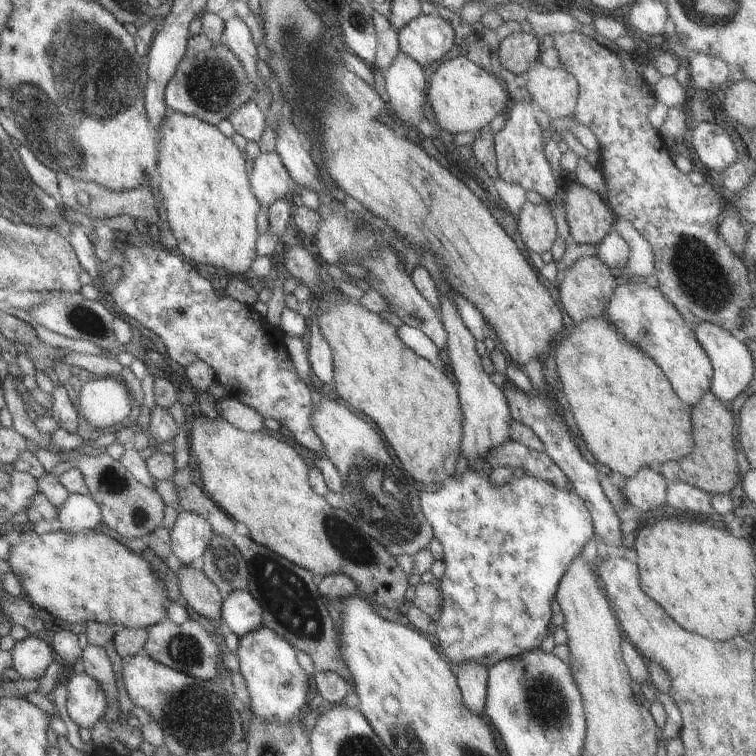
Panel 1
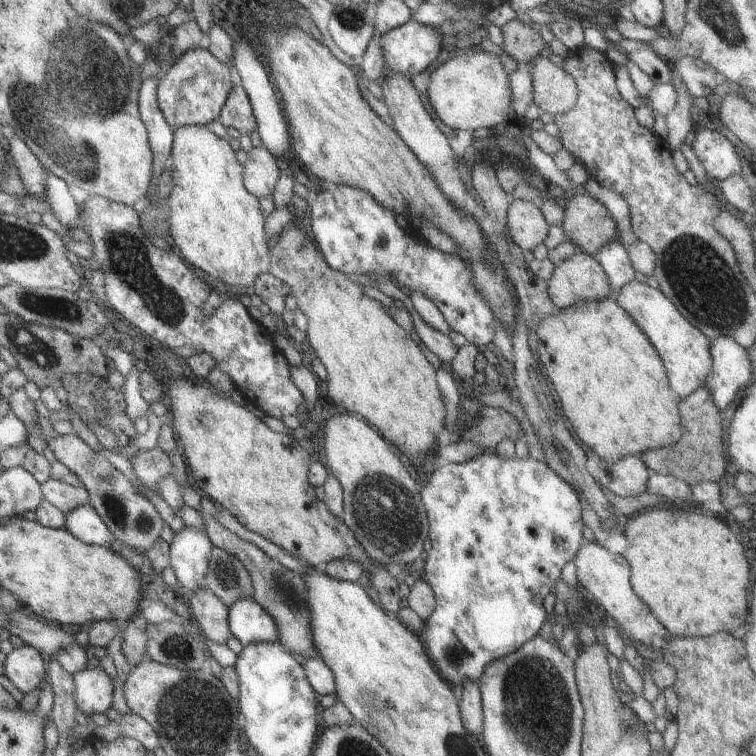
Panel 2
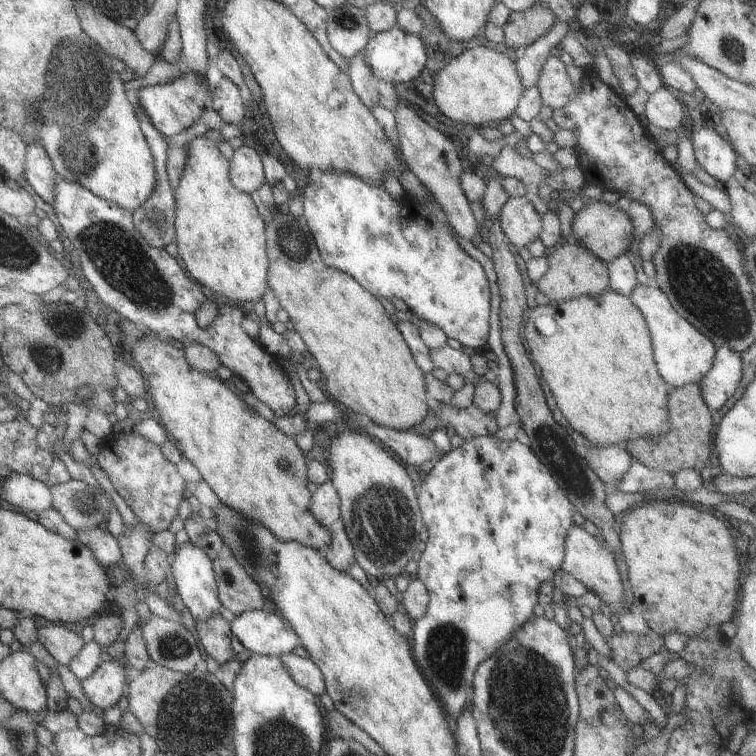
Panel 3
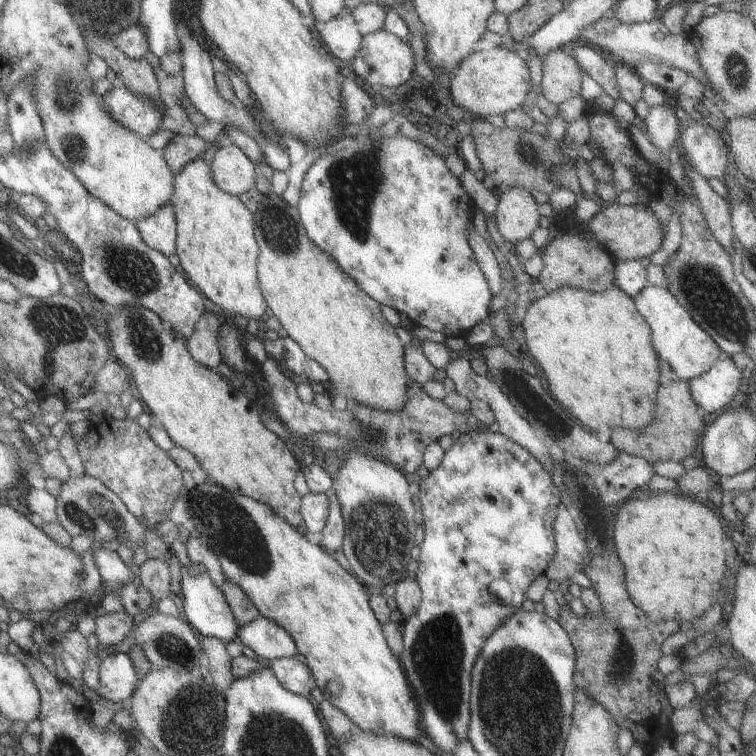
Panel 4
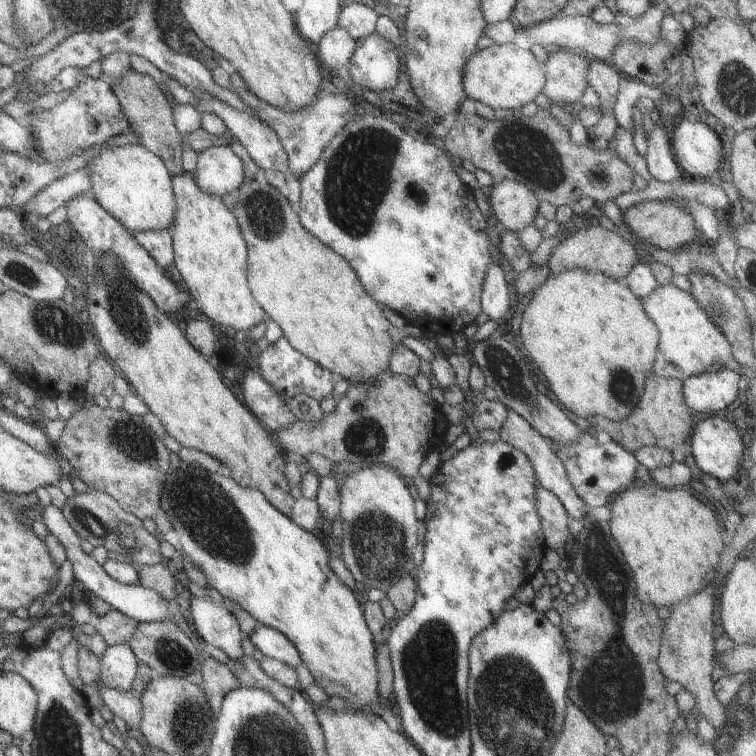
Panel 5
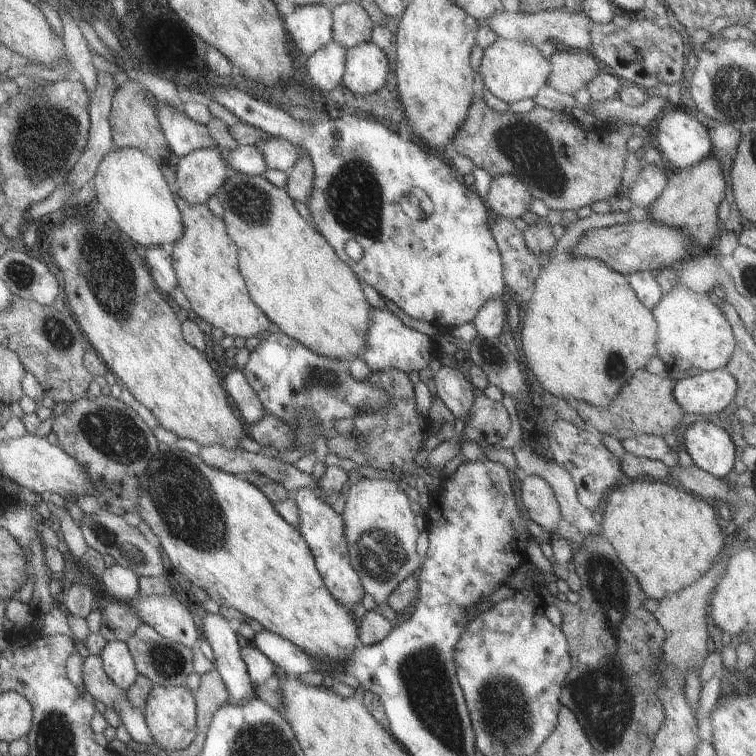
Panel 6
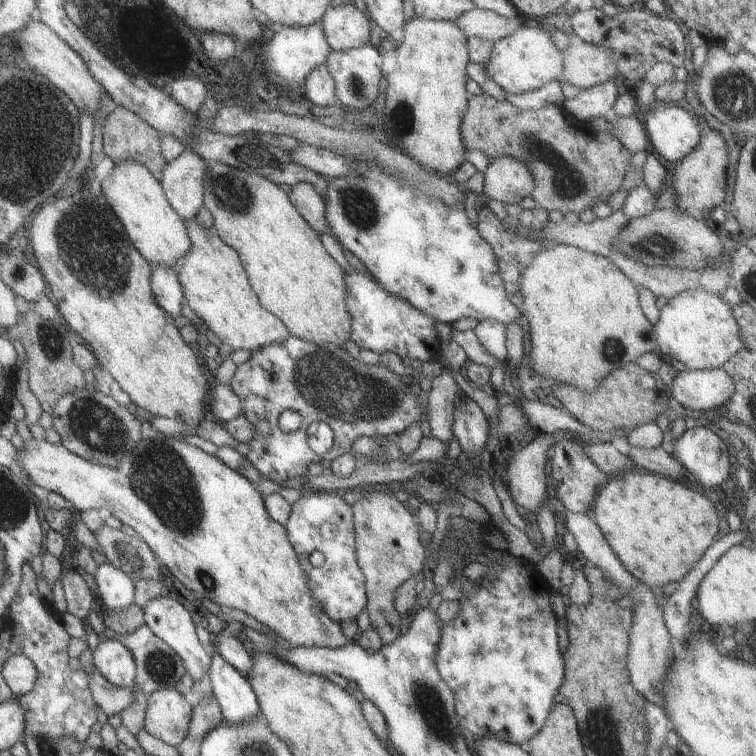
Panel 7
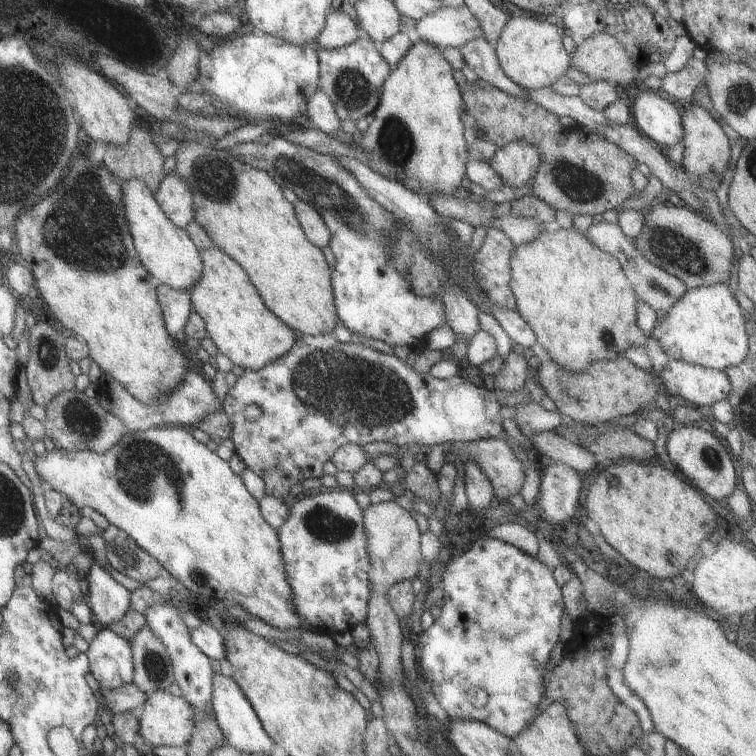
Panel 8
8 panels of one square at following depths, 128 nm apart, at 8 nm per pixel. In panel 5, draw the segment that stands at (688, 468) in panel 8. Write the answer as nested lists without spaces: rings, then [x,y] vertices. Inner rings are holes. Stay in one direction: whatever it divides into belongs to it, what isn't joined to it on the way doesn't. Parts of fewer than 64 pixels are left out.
[[[712,414],[706,420],[699,422],[695,428],[692,428],[689,446],[697,468],[702,473],[713,476],[721,482],[730,478],[738,478],[737,470],[742,463],[743,450],[745,450],[745,445],[741,441],[741,429],[742,427],[728,419],[717,418]]]

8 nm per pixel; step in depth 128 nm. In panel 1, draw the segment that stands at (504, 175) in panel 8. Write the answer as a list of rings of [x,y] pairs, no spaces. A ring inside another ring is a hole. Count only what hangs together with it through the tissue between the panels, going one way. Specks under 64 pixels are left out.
[[[525,200],[517,211],[516,230],[529,252],[548,251],[557,236],[548,202],[532,204]]]

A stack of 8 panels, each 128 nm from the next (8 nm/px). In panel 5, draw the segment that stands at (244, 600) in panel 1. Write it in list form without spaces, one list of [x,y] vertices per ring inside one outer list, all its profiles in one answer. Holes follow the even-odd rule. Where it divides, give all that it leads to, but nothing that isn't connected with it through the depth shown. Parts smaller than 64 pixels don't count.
[[[257,625],[248,634],[248,639],[263,656],[278,660],[287,666],[295,668],[300,660],[292,642],[271,627]]]

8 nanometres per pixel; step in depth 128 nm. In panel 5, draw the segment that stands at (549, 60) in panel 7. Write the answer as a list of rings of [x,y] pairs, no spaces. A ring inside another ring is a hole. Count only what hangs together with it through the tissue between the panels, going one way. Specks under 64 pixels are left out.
[[[513,42],[501,44],[491,43],[488,47],[475,51],[465,61],[464,69],[462,70],[462,91],[466,98],[479,100],[479,102],[483,102],[483,104],[489,106],[489,108],[493,110],[496,108],[515,110],[533,101],[534,96],[541,92],[545,71],[544,65],[535,60],[530,49],[521,49]]]

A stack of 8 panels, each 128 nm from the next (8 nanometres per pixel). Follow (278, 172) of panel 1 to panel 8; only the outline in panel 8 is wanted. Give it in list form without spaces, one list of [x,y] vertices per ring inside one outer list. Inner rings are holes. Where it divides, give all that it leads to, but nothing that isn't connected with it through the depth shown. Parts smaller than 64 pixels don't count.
[[[171,171],[163,174],[154,192],[155,200],[168,219],[181,228],[194,217],[194,202],[187,185]]]

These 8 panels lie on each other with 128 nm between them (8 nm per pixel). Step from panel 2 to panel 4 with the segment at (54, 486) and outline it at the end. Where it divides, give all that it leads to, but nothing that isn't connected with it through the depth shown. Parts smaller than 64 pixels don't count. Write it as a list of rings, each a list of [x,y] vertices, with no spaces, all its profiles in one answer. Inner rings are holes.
[[[69,475],[67,480],[62,482],[54,499],[56,520],[59,521],[59,524],[72,537],[81,534],[81,536],[94,538],[94,545],[117,539],[121,544],[129,544],[134,550],[145,530],[140,525],[138,518],[135,518],[125,508],[115,494],[89,475]]]

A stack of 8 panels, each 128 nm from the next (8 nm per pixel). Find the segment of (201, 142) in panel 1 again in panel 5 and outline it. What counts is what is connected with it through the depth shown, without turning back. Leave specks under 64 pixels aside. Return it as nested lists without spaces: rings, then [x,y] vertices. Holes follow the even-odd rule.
[[[182,170],[171,177],[170,185],[175,199],[175,212],[171,224],[173,262],[181,276],[185,290],[197,304],[197,310],[205,314],[213,324],[222,329],[231,326],[237,330],[248,331],[266,316],[255,304],[246,279],[246,256],[248,246],[240,231],[239,223],[232,210],[225,207],[221,197],[202,191],[193,178],[194,174]]]

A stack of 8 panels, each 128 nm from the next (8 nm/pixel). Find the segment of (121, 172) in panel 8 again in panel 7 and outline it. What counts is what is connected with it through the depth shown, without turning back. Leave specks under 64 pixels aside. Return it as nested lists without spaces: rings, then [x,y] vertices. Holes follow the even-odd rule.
[[[117,105],[103,118],[100,127],[102,129],[102,149],[105,156],[109,156],[114,164],[123,159],[140,162],[158,180],[167,163],[159,149],[159,134],[152,126],[149,126],[130,110]]]

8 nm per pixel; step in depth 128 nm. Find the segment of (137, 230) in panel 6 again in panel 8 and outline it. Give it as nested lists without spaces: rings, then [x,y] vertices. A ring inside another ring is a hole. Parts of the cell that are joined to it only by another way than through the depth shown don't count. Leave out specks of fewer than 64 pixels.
[[[130,178],[120,185],[120,202],[127,221],[132,243],[141,266],[159,283],[177,289],[185,289],[186,293],[200,275],[201,261],[198,248],[193,244],[184,228],[175,226],[165,216],[155,200],[150,188],[138,178]]]

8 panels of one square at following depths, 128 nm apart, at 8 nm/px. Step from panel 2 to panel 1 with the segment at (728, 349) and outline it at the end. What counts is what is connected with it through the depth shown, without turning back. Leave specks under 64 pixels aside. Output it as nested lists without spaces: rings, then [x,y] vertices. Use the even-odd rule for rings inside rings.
[[[694,322],[691,324],[695,340],[705,351],[712,366],[712,377],[710,378],[709,392],[716,396],[722,403],[727,405],[737,394],[743,390],[749,390],[753,376],[753,360],[751,354],[737,337],[733,336],[722,326],[710,322]]]

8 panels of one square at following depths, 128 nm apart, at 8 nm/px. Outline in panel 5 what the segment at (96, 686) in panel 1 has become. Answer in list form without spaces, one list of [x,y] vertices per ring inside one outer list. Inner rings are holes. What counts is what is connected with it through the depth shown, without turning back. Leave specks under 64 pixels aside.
[[[126,644],[109,645],[99,660],[99,678],[103,686],[118,691],[131,690],[138,662]]]

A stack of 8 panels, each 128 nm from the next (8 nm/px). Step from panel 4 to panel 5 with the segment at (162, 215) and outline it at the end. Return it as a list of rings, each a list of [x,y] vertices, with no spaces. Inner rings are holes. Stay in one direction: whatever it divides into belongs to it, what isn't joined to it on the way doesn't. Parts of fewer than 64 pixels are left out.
[[[155,229],[136,232],[134,239],[165,271],[173,262],[171,229]]]

